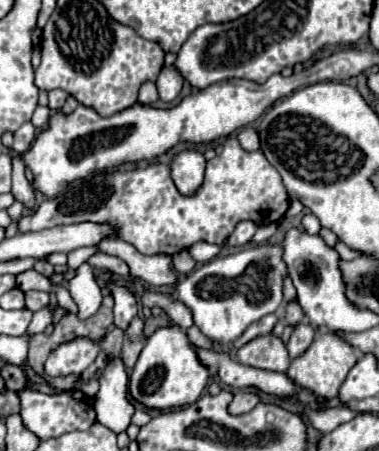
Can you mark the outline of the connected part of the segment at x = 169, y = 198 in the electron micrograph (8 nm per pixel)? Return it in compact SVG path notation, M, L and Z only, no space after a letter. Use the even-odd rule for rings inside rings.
M227 137L221 155L207 161L203 187L193 197L183 197L177 191L169 167L161 163L135 171L99 173L71 187L65 195L45 199L33 213L19 217L19 233L79 221L109 221L119 227L117 237L135 245L139 253L175 255L197 241L225 243L233 227L241 221L253 221L257 225L263 225L263 221L265 225L277 223L287 209L289 193L285 191L279 171L261 151L245 151L237 137Z

